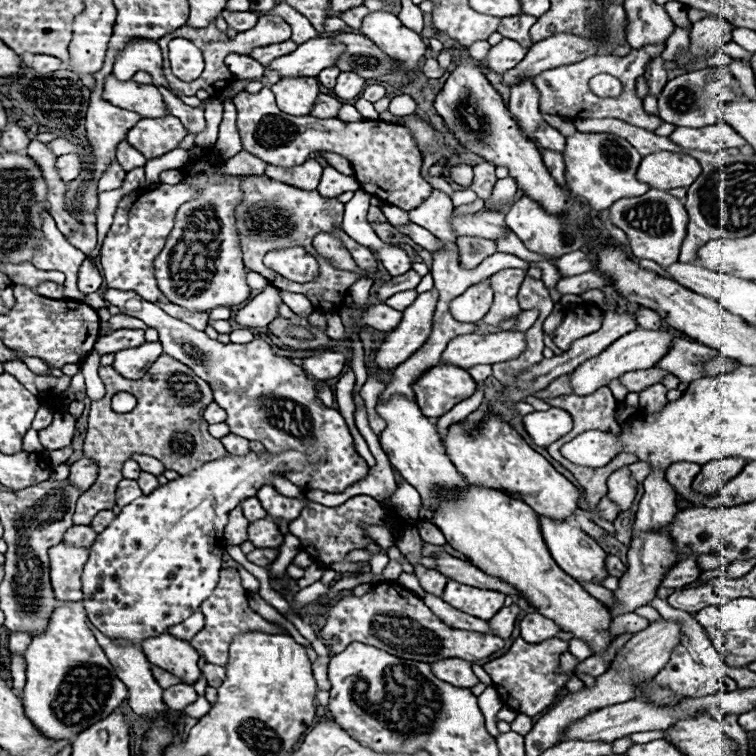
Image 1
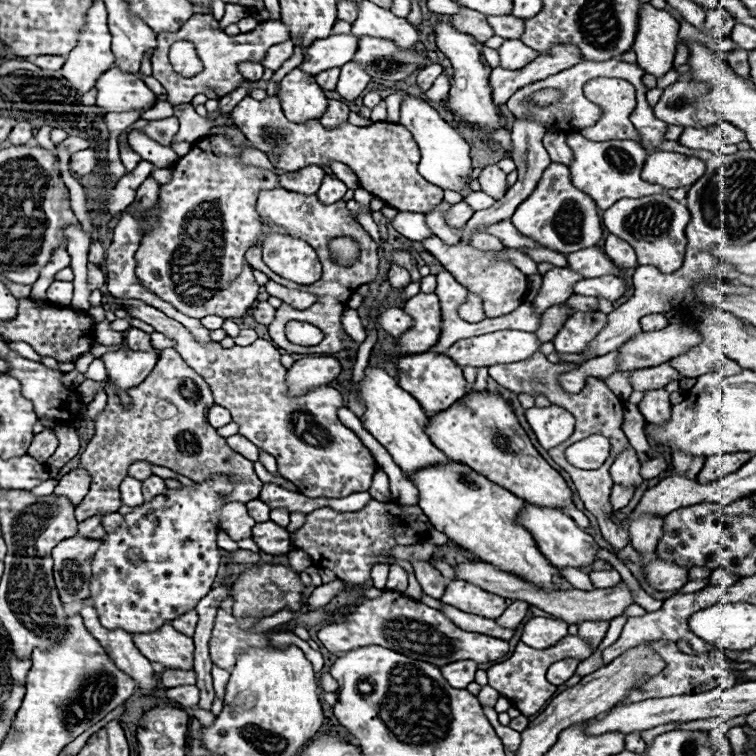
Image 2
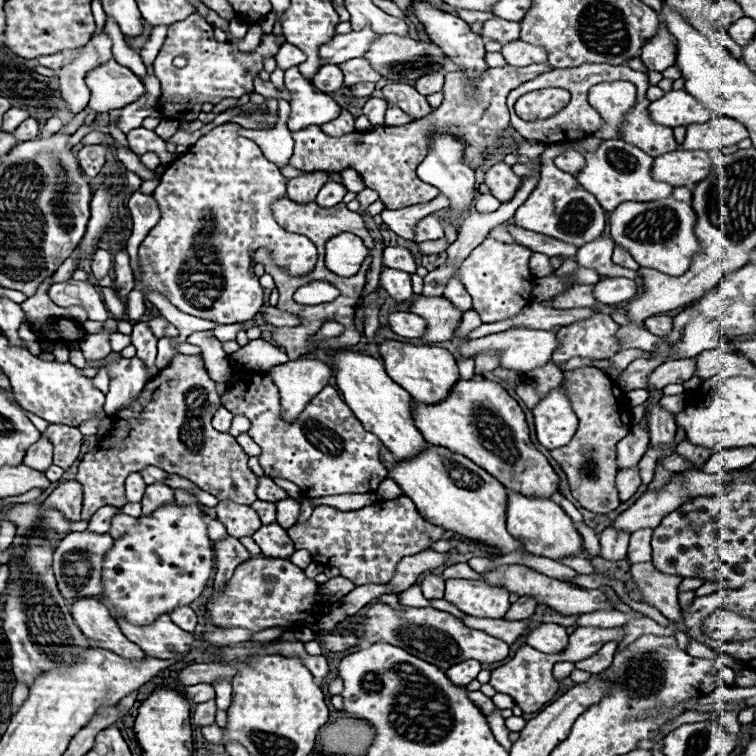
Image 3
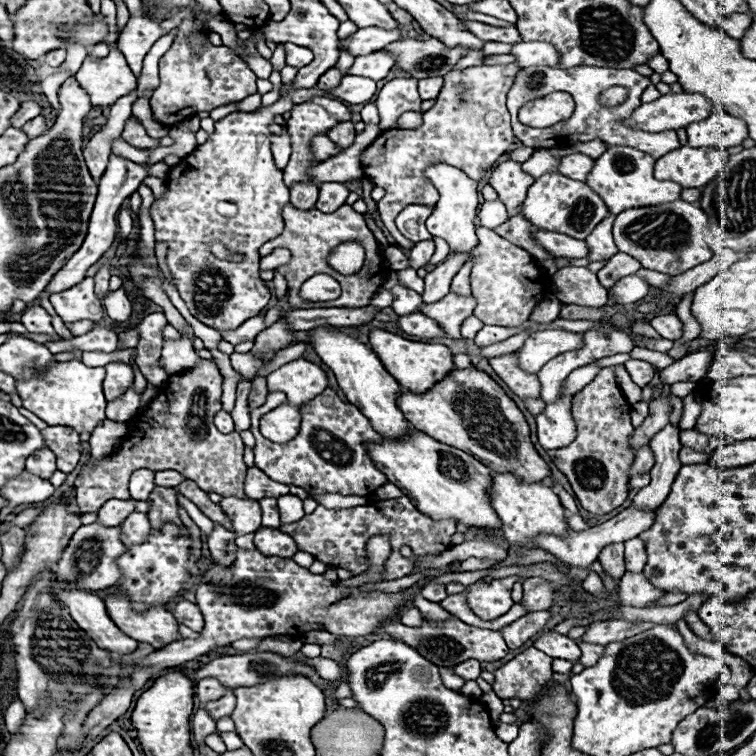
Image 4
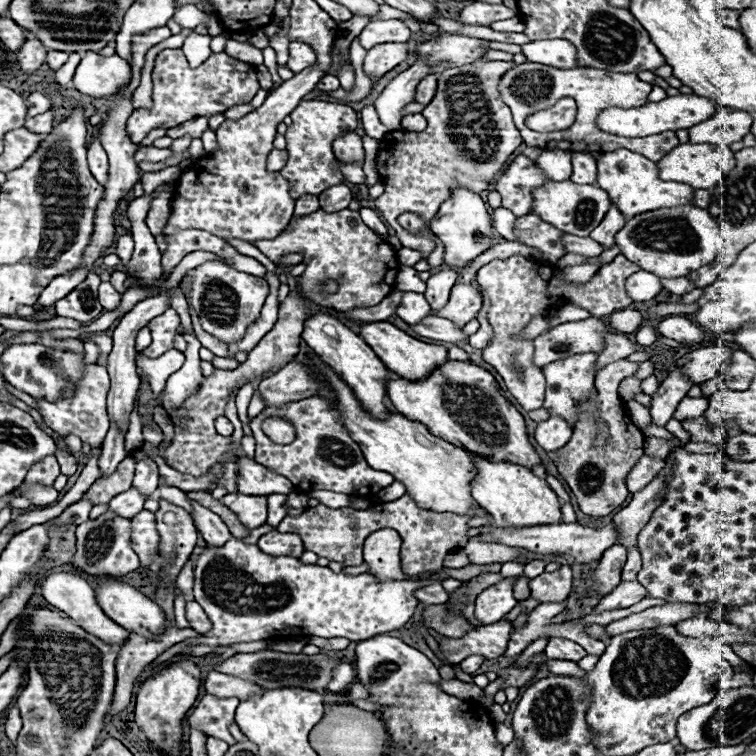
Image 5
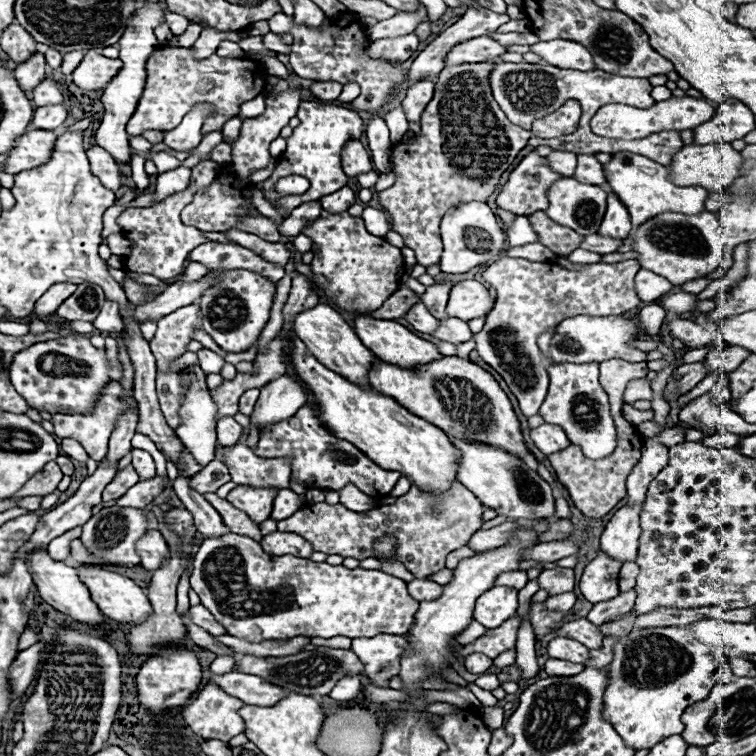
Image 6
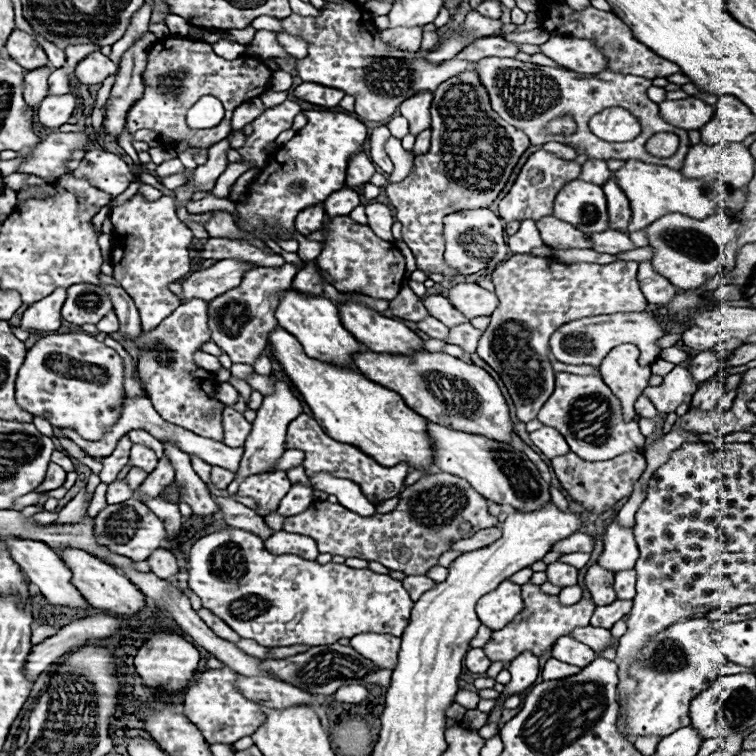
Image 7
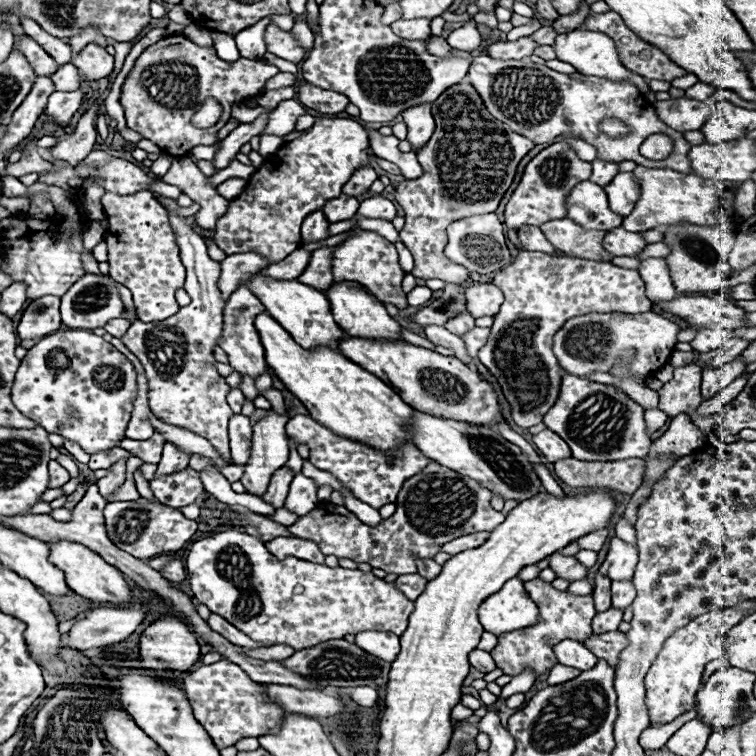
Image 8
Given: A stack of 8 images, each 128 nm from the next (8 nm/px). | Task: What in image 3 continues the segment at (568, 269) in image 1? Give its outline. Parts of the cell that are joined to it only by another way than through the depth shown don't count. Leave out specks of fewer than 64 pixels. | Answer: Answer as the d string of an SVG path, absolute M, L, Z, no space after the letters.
M604 230L596 240L586 242L580 246L576 254L576 262L584 268L594 268L598 274L604 276L624 276L624 278L640 278L642 274L636 270L626 270L626 268L616 268L612 264L612 252L616 248L616 242L610 238L610 234Z

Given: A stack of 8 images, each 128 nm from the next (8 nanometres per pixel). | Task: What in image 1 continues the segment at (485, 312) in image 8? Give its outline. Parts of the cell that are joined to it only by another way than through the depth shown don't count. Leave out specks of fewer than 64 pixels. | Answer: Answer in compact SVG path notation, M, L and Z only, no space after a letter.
M438 290L422 292L404 310L404 318L396 330L392 330L376 352L376 366L380 370L394 370L398 364L418 352L432 332L434 310L438 302Z

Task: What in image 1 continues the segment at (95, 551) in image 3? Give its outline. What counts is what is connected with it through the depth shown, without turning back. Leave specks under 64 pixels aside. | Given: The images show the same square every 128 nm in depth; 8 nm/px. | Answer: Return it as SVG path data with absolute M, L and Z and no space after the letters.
M58 544L48 550L50 554L50 578L56 600L82 600L82 568L88 560L88 548Z

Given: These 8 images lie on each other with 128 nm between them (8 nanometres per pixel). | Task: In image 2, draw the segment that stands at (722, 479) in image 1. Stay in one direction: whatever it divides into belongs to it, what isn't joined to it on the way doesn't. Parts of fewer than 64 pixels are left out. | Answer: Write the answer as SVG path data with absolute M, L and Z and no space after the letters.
M732 452L732 454L718 454L718 456L710 456L706 458L704 468L698 474L700 482L714 482L726 474L736 472L738 468L742 468L748 460L752 458L750 452Z

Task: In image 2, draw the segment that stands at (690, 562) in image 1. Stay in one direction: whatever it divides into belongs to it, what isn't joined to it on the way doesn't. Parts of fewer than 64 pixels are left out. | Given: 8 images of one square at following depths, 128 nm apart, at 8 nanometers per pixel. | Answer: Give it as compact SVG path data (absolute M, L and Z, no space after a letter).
M652 560L642 566L642 572L648 586L658 592L676 592L688 582L688 570L682 566L672 566L672 562Z

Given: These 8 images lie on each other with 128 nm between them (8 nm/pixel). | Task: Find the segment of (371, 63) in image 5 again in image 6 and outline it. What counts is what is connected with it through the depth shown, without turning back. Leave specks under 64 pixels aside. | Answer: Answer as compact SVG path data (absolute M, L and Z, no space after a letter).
M404 34L396 38L380 38L372 42L372 58L388 58L388 62L404 62L418 46L418 36Z

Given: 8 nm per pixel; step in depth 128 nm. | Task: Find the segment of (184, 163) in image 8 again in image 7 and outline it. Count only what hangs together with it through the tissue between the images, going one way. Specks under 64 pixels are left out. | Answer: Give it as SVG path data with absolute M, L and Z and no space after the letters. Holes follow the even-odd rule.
M174 158L174 160L166 160L166 162L162 162L160 166L158 166L158 170L156 170L156 174L160 176L160 178L166 178L166 176L172 176L172 174L184 174L186 170L184 170L184 164L178 160L178 158ZM214 210L212 218L204 224L204 228L208 230L210 236L216 236L216 234L224 234L228 238L242 238L244 236L244 234L240 234L240 230L236 230L236 224L232 222L230 212L226 212L226 210Z

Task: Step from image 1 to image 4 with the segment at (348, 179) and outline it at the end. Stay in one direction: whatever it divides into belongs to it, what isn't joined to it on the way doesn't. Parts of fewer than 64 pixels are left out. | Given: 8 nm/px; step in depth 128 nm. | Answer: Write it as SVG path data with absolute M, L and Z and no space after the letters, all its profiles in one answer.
M324 182L324 184L320 184L320 198L316 202L316 208L324 210L324 212L338 210L342 204L346 204L348 194L350 194L350 190L344 184Z

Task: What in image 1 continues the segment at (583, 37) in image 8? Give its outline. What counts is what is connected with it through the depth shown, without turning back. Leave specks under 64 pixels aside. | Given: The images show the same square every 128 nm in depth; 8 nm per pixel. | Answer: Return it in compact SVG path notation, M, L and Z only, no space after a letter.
M504 38L502 42L498 42L496 46L490 48L490 54L488 54L488 68L494 70L494 72L504 72L504 70L510 70L514 68L524 56L526 56L526 48L520 46L518 42L514 40L508 40Z

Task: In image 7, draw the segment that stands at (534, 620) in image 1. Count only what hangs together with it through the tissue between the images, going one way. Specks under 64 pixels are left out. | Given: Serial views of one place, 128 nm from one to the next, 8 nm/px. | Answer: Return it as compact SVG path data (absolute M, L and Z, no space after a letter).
M562 636L558 638L558 642L552 648L552 658L584 668L596 658L596 652L584 646L582 642L576 642L572 636Z

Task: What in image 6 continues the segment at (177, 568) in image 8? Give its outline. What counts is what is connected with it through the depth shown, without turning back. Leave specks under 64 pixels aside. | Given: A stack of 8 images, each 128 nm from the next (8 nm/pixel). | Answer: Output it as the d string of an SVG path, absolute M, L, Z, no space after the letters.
M152 514L152 534L146 534L142 538L142 542L138 544L138 554L142 558L140 566L146 570L158 570L162 566L162 562L170 558L168 544L164 542L162 534L158 532L158 522L156 522L154 514Z

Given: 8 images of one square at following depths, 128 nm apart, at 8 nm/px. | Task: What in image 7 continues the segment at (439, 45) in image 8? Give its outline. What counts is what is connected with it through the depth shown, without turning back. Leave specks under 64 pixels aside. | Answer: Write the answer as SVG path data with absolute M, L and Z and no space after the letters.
M432 24L424 26L424 38L422 38L422 50L434 50L440 44L436 28Z

